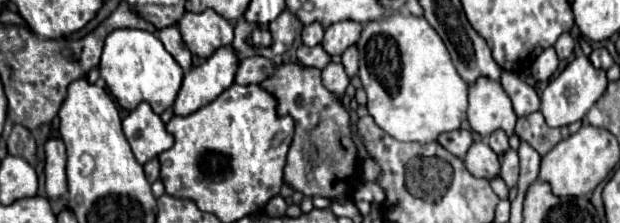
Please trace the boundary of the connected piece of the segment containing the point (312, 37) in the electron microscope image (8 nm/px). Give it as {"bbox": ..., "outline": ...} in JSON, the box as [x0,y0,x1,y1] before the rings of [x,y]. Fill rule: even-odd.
{"bbox":[303,22,325,46],"outline":[[[313,22],[313,24],[305,26],[305,30],[303,30],[303,44],[307,44],[307,46],[317,46],[317,44],[321,44],[323,34],[325,34],[323,26],[321,26],[319,22]]]}

